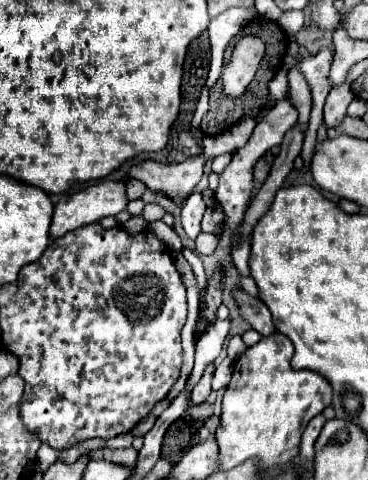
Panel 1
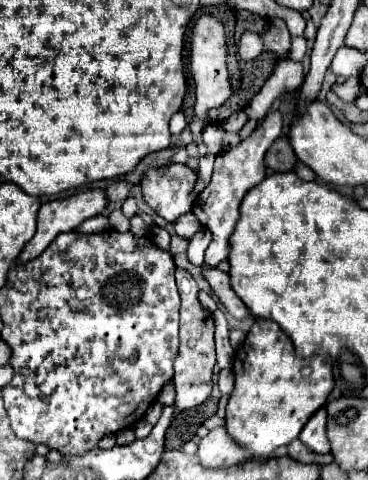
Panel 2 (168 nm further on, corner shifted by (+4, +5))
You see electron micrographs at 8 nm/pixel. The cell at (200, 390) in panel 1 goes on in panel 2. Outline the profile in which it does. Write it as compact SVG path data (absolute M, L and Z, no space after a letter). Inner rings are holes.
M176 269L176 283L182 297L180 307L180 349L174 359L174 389L176 399L174 407L176 413L202 405L212 393L212 375L216 365L216 351L214 351L214 319L212 313L206 311L198 301L198 283L186 269Z

